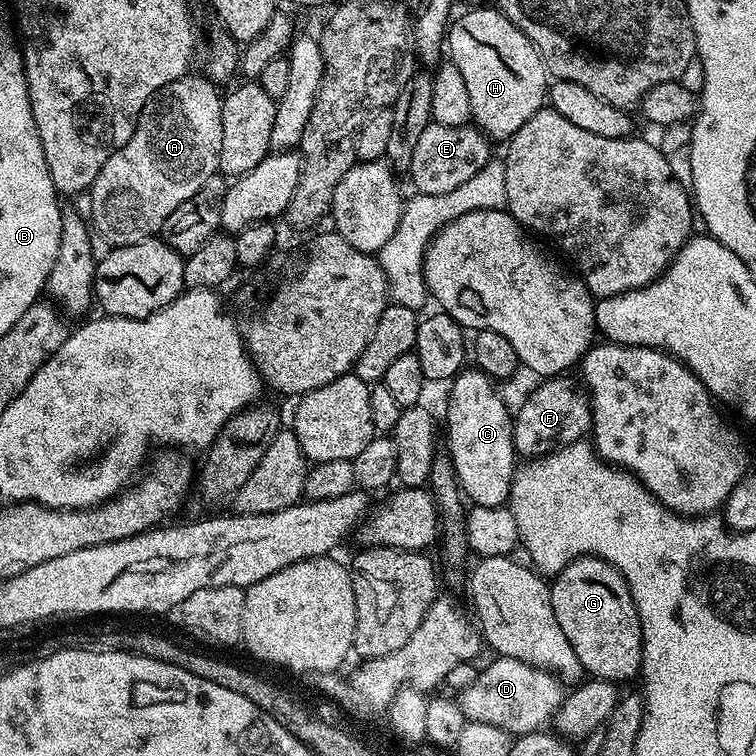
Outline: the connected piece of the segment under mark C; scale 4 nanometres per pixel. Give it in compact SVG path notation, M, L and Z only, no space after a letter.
M468 366L460 371L451 381L450 387L452 389L448 392L448 445L446 445L446 451L452 459L461 493L469 501L472 499L471 503L476 506L499 508L507 505L512 495L512 482L518 471L518 457L512 437L513 413L509 412L504 397L498 391L492 377L487 376L475 366Z

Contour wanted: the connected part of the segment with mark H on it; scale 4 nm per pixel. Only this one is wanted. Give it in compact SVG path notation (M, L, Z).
M495 6L472 8L469 12L462 13L460 17L456 16L447 30L446 52L448 56L452 55L449 56L451 64L458 66L462 79L466 81L475 127L493 141L511 140L515 132L522 130L522 126L526 126L526 122L530 122L530 118L534 118L534 114L545 107L550 87L548 69L544 67L542 58L530 42L530 38L526 38L520 27L510 22L510 18L506 18L499 8Z

